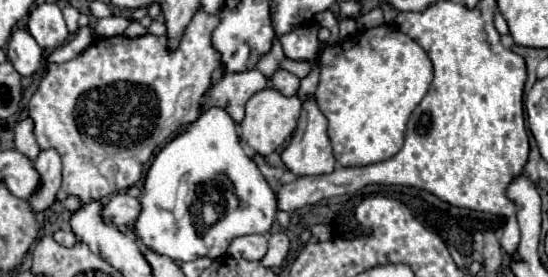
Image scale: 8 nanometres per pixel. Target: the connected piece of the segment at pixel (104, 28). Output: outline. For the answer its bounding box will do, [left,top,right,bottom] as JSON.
[95,17,129,37]

